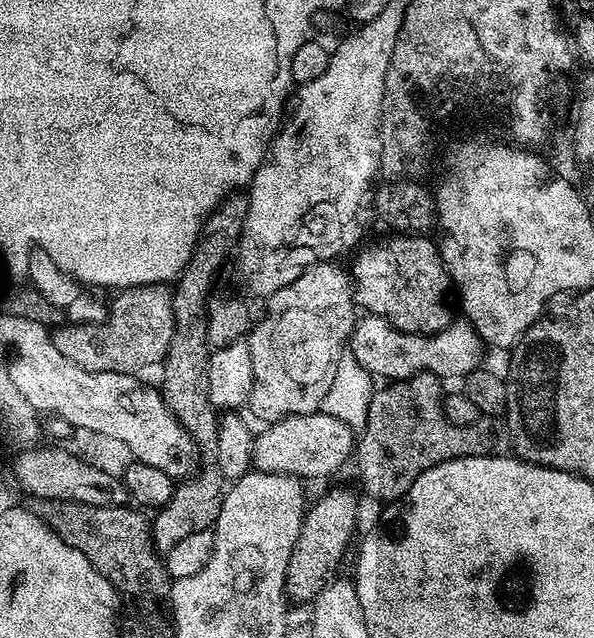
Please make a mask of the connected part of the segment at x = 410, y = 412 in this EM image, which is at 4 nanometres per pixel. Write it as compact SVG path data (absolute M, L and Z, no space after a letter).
M418 372L407 380L390 381L371 397L367 425L353 456L359 459L359 480L373 499L398 502L425 470L446 460L489 456L496 451L495 432L487 422L462 428L445 418L443 384L432 372Z

